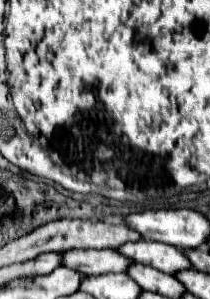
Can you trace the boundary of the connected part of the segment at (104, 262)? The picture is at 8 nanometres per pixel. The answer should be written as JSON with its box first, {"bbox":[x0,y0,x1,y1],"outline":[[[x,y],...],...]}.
{"bbox":[63,249,133,275],"outline":[[[75,249],[63,253],[63,265],[67,265],[69,269],[77,269],[85,275],[101,275],[101,273],[125,273],[127,265],[133,265],[133,261],[115,249],[101,251]]]}

